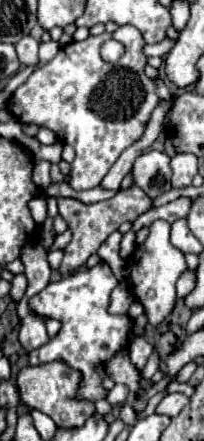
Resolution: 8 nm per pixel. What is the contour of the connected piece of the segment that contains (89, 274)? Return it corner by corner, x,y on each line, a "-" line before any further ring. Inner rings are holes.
106,262
96,264
94,268
76,270
74,274
50,282
42,292
34,294
28,302
30,310
44,318
54,318
62,324
60,334
56,340
50,340
44,344
42,350
32,350
28,354
30,364
46,364
60,360
68,364
72,370
78,370
82,374
76,398
78,400
90,400
96,402
100,398
106,398
108,390
102,384
102,376
98,374
98,368
104,368
106,362
120,350
130,346
130,332
132,332
132,318
128,314
110,314
110,292
118,286
116,276
112,274
110,266

